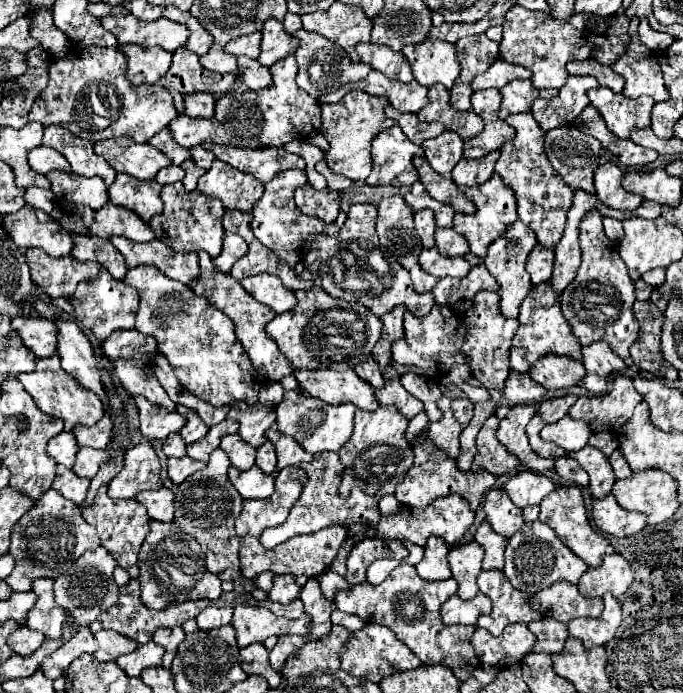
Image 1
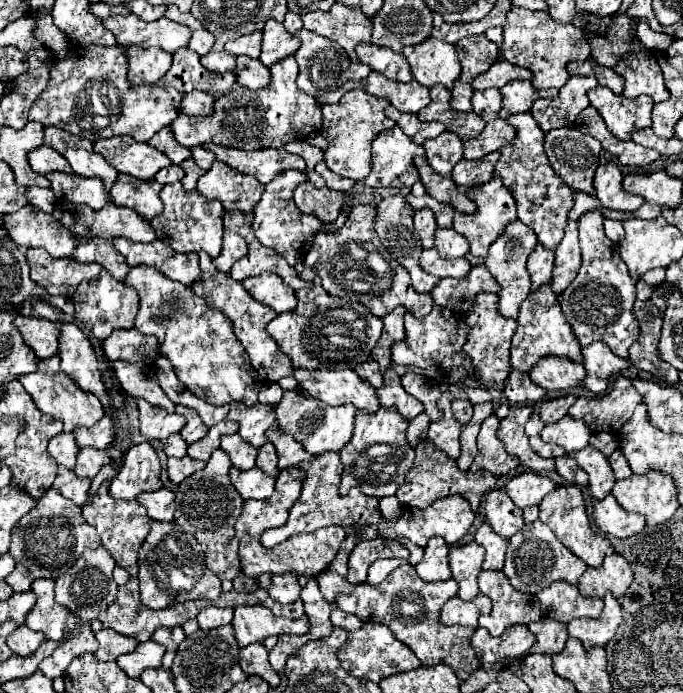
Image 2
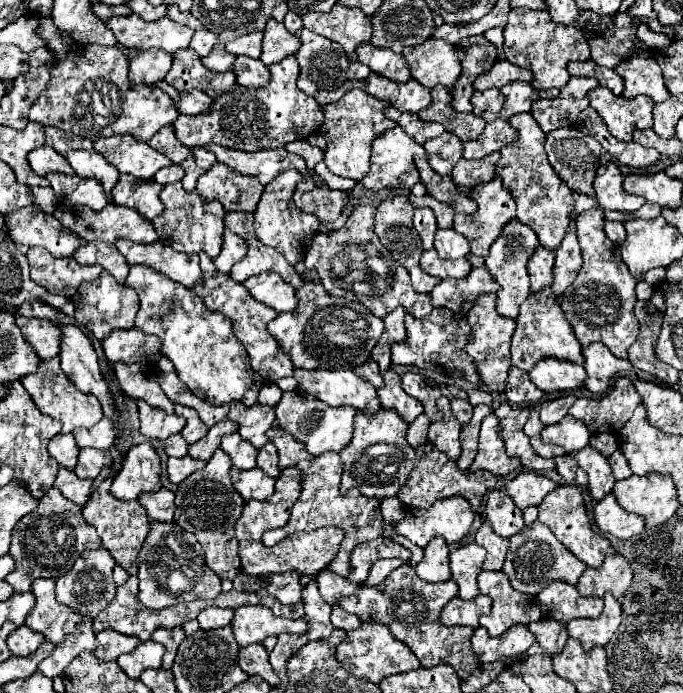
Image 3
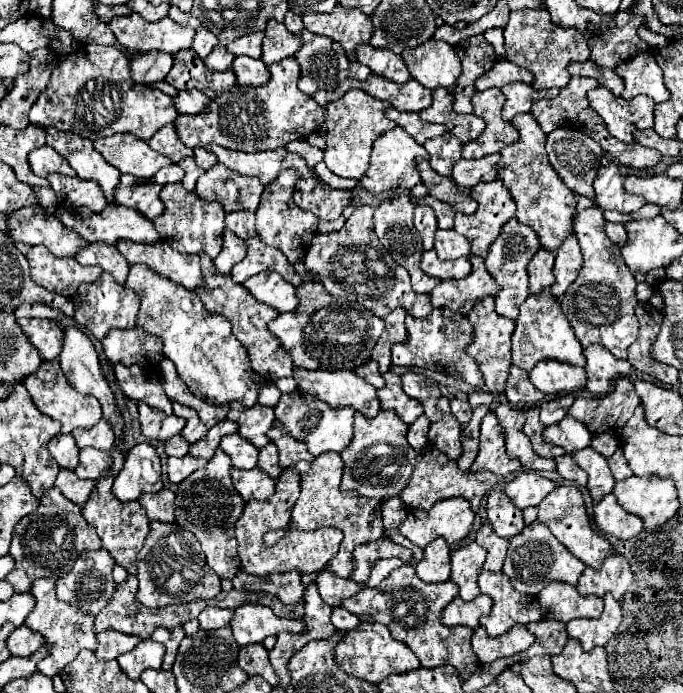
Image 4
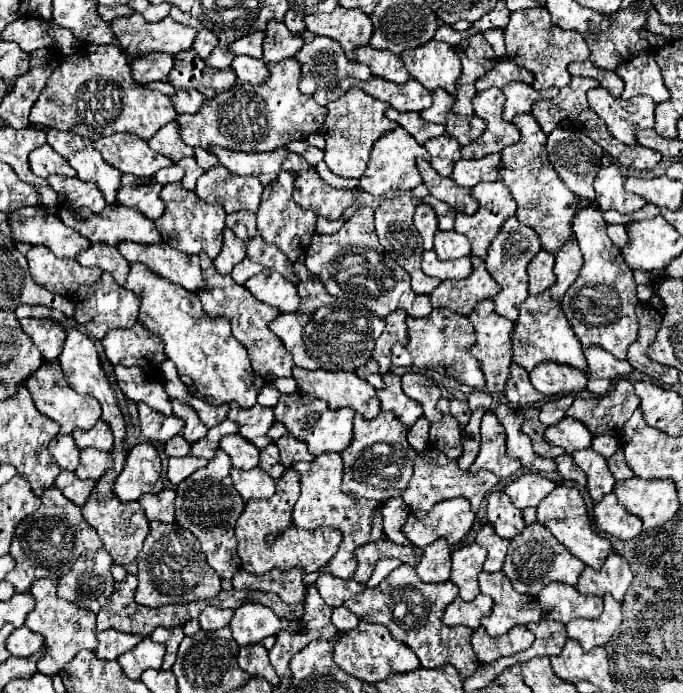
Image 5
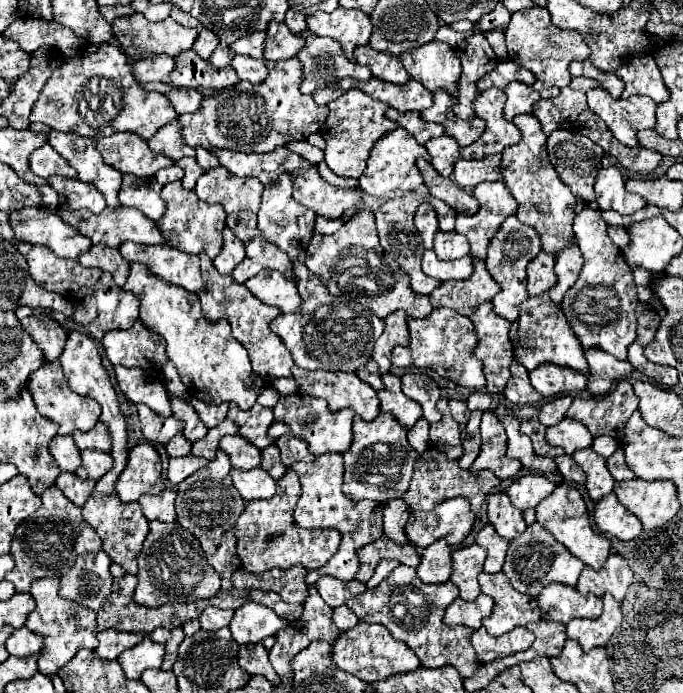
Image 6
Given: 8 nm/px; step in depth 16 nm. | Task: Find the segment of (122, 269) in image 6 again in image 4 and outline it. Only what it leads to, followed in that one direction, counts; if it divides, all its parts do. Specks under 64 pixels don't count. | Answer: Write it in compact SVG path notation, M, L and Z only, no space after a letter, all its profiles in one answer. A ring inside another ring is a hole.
M90 242L88 246L80 248L76 252L76 262L84 264L84 266L102 266L106 272L110 272L118 284L126 282L128 276L128 262L124 260L124 256L118 252L116 246L112 244L104 244L104 242Z

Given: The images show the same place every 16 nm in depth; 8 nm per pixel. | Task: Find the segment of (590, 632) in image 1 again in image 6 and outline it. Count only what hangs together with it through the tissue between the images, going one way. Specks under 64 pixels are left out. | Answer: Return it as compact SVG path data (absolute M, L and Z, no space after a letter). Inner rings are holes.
M604 596L604 612L596 620L572 620L566 626L568 638L574 638L580 642L582 650L588 652L596 646L606 646L614 630L622 622L622 610L620 604L612 596Z

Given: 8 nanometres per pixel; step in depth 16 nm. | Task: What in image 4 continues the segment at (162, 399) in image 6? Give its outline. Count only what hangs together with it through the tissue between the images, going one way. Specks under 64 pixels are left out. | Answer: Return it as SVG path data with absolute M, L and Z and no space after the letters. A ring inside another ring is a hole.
M114 364L116 380L122 388L122 392L132 400L144 400L148 406L158 408L166 414L172 414L172 402L160 388L160 382L146 372L146 368L132 364Z

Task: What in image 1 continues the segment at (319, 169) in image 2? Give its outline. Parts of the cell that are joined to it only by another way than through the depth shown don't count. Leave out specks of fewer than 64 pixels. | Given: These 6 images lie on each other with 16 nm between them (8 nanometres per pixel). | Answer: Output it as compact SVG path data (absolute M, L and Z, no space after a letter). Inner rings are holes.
M325 158L316 165L316 170L326 178L327 188L330 191L343 191L346 185L352 185L354 183L354 181L331 170Z

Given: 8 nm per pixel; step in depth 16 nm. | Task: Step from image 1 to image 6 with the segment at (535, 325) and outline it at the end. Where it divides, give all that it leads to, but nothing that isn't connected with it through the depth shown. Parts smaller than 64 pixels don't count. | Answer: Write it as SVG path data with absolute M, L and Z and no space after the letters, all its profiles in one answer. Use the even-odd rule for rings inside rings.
M548 292L540 296L530 296L522 302L520 318L518 318L518 334L516 334L516 344L514 344L514 360L522 364L528 372L544 362L552 362L552 364L576 368L584 376L588 376L582 344L580 340L576 340L576 334L572 332L564 312L560 310L556 302L550 300Z

